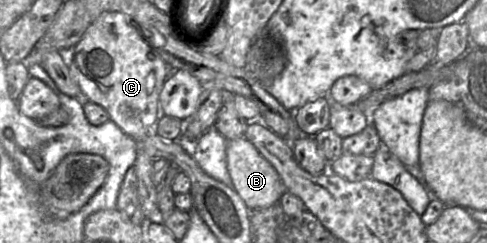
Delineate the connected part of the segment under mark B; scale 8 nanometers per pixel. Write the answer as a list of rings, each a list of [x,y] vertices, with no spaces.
[[[226,95],[226,100],[218,113],[214,126],[227,139],[226,159],[231,185],[249,210],[254,211],[279,203],[286,189],[272,164],[260,154],[250,141],[244,138],[248,123],[238,113],[233,95]]]

